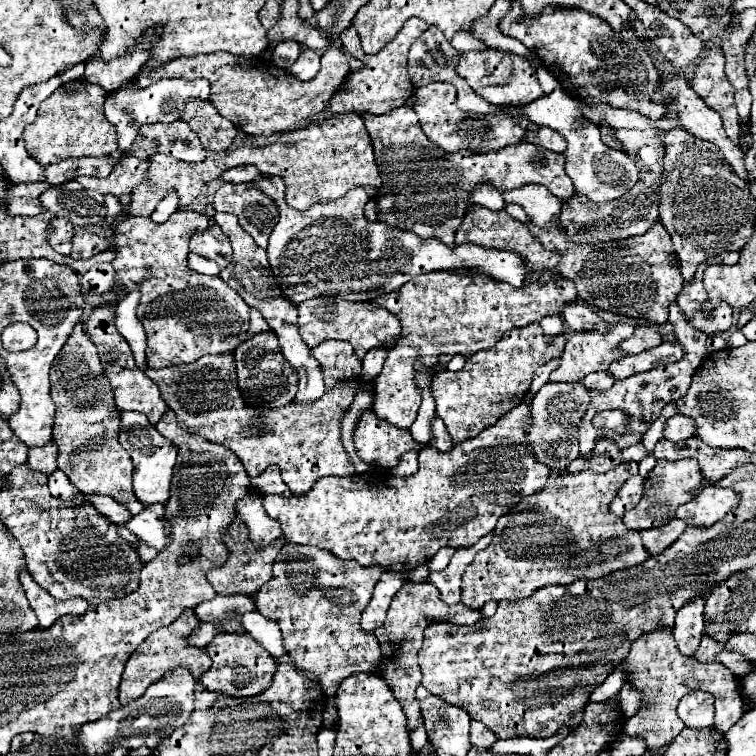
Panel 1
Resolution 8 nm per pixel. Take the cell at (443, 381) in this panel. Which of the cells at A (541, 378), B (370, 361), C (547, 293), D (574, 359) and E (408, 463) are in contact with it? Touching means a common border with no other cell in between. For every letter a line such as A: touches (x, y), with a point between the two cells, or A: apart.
A: touches (534, 373)
B: apart
C: touches (500, 338)
D: touches (564, 347)
E: apart

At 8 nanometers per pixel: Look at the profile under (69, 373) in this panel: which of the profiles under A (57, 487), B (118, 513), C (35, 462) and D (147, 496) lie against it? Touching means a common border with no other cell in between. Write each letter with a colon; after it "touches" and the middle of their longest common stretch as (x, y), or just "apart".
A: touches (71, 482)
B: touches (107, 495)
C: touches (57, 452)
D: touches (127, 455)

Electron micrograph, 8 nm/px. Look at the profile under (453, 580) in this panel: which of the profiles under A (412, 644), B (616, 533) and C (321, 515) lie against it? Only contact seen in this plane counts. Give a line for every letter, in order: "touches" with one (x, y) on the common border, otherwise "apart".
A: touches (439, 595)
B: touches (470, 563)
C: touches (476, 541)

